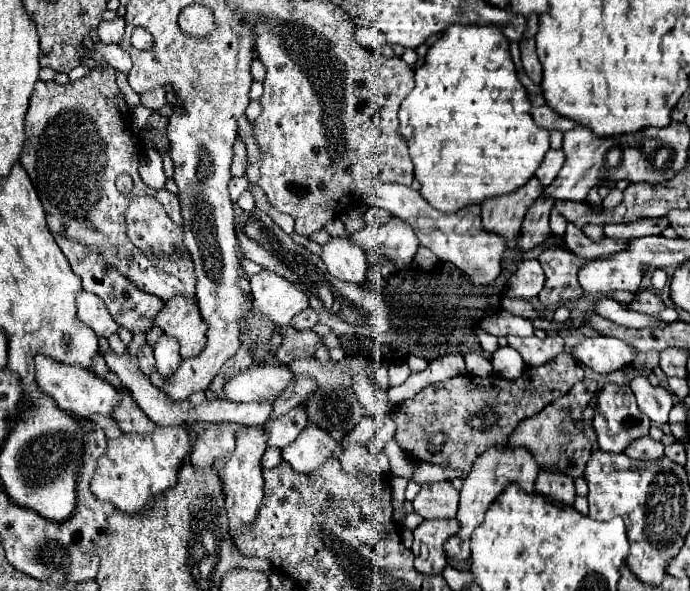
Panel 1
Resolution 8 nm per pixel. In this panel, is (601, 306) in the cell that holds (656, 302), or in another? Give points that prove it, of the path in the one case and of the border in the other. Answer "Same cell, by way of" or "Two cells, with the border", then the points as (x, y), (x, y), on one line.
Two cells, with the border (626, 305), (629, 310), (654, 316)

